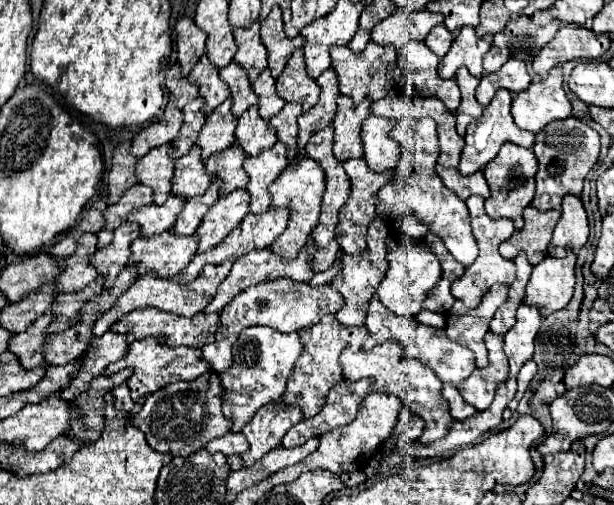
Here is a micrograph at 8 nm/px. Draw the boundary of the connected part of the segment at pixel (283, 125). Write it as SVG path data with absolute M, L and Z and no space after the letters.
M288 102L276 116L272 116L268 122L276 130L278 140L288 146L288 160L298 156L298 116L304 110L296 102Z

